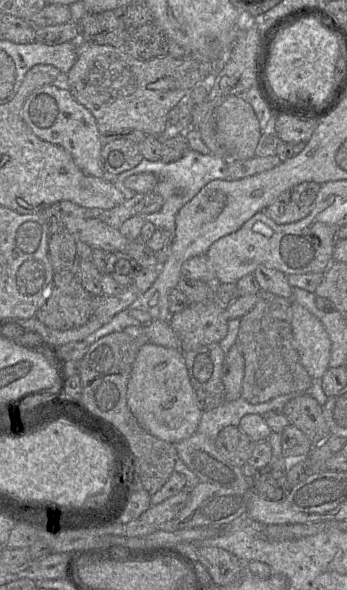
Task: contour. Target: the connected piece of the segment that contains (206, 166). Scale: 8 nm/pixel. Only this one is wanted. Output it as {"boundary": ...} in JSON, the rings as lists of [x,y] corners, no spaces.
{"boundary":[[[189,149],[186,154],[176,162],[164,163],[160,161],[160,164],[167,165],[167,170],[176,169],[177,173],[157,182],[157,185],[152,192],[157,193],[164,198],[164,205],[159,212],[145,215],[145,221],[154,224],[156,229],[169,231],[174,237],[176,216],[180,209],[193,199],[193,197],[196,196],[197,193],[210,181],[228,178],[228,161],[228,158],[222,158],[212,153],[209,155],[203,155],[191,149]]]}

